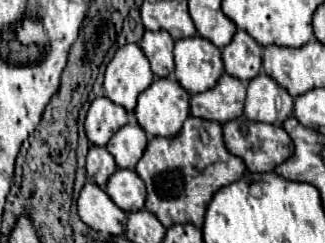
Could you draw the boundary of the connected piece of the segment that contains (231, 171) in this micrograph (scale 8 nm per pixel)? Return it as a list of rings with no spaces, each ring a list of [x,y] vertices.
[[[189,115],[175,137],[153,137],[147,143],[135,171],[147,185],[145,209],[151,211],[163,227],[171,227],[175,223],[193,223],[195,227],[201,227],[211,197],[223,185],[241,179],[245,163],[227,151],[221,123]]]

